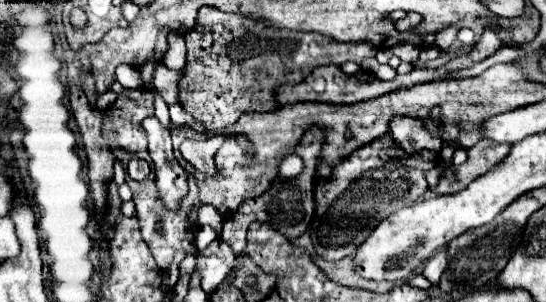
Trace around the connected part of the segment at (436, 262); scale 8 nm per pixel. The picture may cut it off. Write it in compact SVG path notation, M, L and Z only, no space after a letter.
M446 246L446 248L440 248L440 250L426 262L422 274L424 274L428 280L432 280L432 284L438 284L440 274L446 270L446 266L448 266L448 246Z

